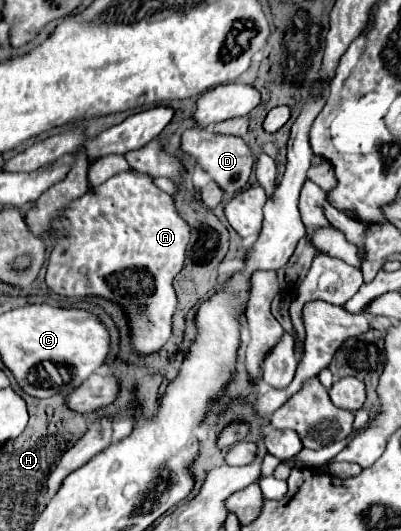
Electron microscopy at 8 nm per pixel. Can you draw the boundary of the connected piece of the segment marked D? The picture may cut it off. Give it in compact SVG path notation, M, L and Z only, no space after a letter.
M191 127L183 133L181 151L187 153L187 155L193 155L197 159L197 163L213 177L213 181L219 183L219 187L223 187L225 197L233 197L249 181L249 175L251 175L251 169L253 169L253 157L251 157L247 143L241 137L219 135L219 133L201 129L201 127Z

